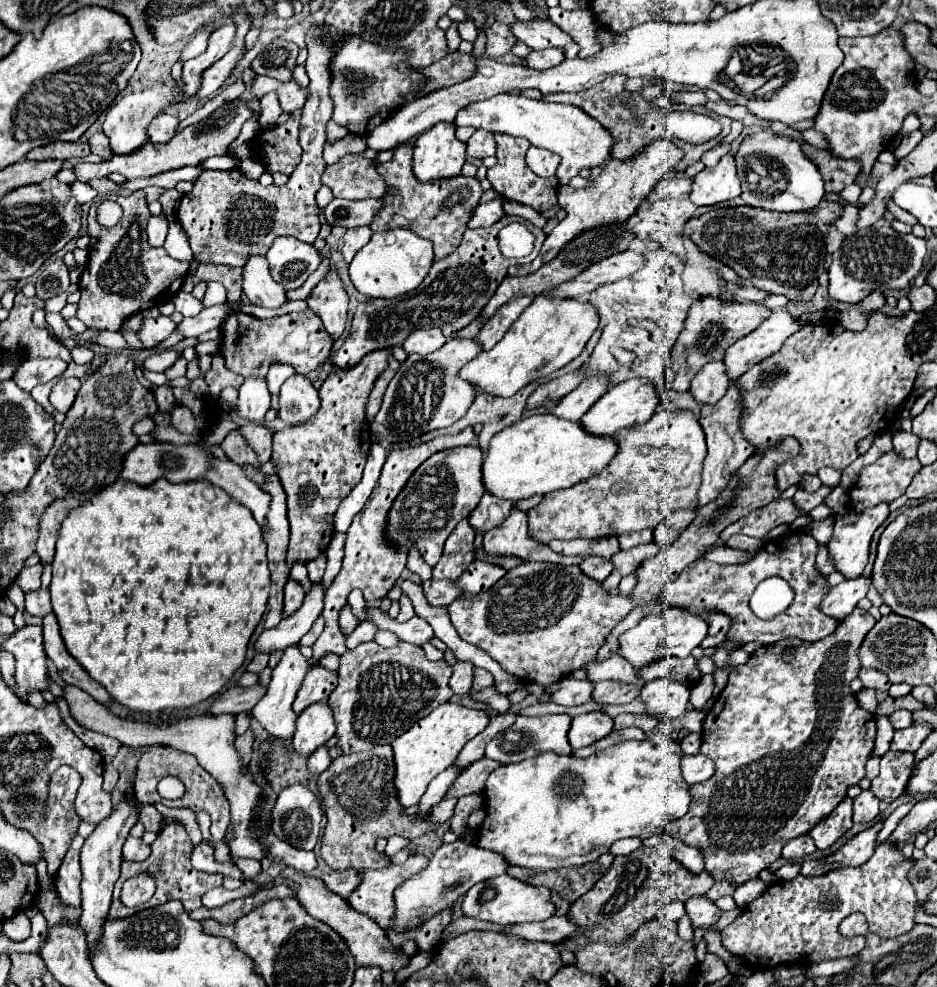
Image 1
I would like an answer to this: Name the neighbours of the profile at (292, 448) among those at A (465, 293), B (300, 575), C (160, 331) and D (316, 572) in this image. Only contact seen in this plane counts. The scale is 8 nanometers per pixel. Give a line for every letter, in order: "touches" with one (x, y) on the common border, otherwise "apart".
A: touches (362, 358)
B: touches (298, 562)
C: apart
D: touches (315, 557)

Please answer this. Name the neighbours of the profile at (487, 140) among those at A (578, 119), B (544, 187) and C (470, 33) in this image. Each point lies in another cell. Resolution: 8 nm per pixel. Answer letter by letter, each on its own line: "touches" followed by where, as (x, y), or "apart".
A: touches (485, 129)
B: touches (495, 144)
C: apart

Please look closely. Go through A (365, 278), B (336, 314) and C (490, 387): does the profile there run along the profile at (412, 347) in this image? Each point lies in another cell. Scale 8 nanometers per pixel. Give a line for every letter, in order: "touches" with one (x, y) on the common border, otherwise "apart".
A: apart
B: apart
C: apart

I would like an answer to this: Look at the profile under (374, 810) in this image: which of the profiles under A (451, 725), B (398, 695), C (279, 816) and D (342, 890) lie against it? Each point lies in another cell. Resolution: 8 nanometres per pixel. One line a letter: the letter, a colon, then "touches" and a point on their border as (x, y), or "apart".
A: touches (393, 777)
B: touches (367, 749)
C: touches (321, 802)
D: touches (345, 869)

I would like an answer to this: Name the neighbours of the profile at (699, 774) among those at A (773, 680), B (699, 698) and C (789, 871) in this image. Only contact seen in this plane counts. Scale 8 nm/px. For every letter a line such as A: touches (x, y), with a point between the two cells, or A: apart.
A: touches (714, 767)
B: apart
C: apart

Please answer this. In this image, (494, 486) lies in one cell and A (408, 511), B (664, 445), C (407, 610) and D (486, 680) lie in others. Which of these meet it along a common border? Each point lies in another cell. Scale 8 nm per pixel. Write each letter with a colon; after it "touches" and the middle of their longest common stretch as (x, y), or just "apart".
A: touches (481, 474)
B: touches (589, 477)
C: apart
D: apart

